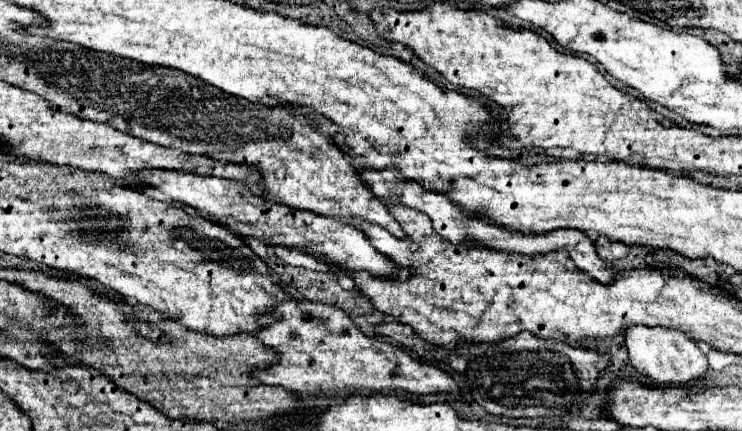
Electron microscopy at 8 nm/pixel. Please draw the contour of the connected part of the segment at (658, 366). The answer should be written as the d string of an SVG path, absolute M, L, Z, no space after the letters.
M632 325L626 333L626 347L630 355L630 365L658 387L684 387L694 379L702 379L706 375L706 367L710 367L698 343L688 339L684 333L674 333L670 329Z

